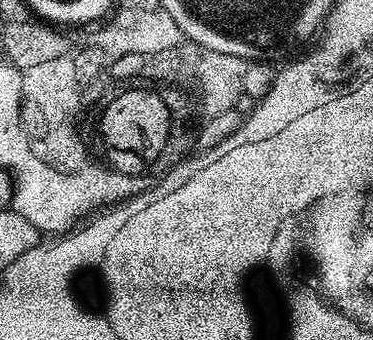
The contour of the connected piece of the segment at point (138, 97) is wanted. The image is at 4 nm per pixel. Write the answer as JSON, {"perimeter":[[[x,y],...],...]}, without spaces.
{"perimeter":[[[151,88],[126,90],[114,104],[104,108],[100,116],[100,134],[104,137],[107,161],[112,169],[127,174],[144,174],[162,152],[170,130],[170,112],[157,91]]]}

